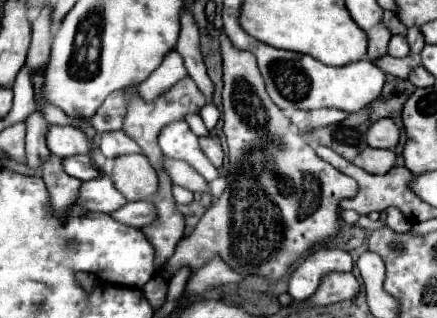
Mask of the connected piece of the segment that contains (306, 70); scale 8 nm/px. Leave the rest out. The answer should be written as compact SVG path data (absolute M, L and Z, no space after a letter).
M253 40L253 54L257 58L261 76L267 84L267 94L283 110L317 110L337 108L345 112L359 112L381 96L385 72L369 60L359 60L347 66L325 66L323 62L297 52L277 50L259 40Z

